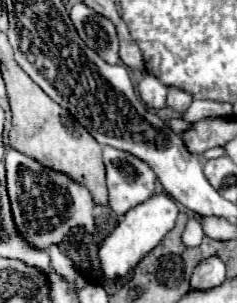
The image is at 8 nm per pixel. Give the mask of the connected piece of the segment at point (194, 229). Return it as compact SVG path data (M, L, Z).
M191 217L189 219L189 223L187 223L187 227L185 227L185 231L183 231L183 243L189 247L195 247L195 245L199 245L201 241L203 241L203 237L205 237L205 233L203 233L203 227Z

